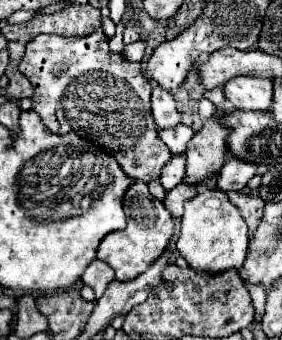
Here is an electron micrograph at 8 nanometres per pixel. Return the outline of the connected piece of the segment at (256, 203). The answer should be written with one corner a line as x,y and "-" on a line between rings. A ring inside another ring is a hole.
227,192
227,196
241,210
241,216
249,224
249,234
253,234
263,216
265,200
261,200
261,196
251,196
247,192

